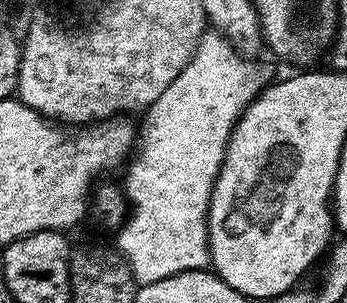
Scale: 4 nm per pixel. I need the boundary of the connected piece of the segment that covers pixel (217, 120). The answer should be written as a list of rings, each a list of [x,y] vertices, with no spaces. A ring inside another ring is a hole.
[[[203,32],[192,59],[176,75],[176,79],[164,87],[164,95],[160,95],[160,99],[145,110],[141,118],[143,129],[141,125],[136,137],[136,156],[129,162],[130,174],[124,184],[128,216],[117,230],[116,242],[118,252],[130,264],[130,274],[139,286],[168,279],[178,272],[206,269],[210,265],[210,233],[206,229],[210,192],[222,166],[234,124],[268,84],[266,69],[258,63],[239,53],[223,33]]]

